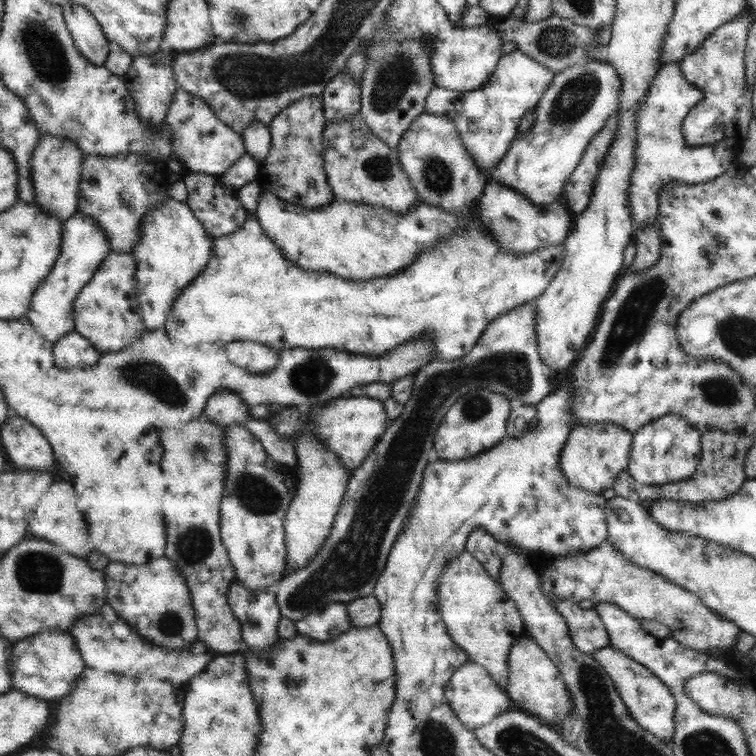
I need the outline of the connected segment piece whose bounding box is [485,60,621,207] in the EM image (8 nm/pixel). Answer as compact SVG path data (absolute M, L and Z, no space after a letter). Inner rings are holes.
M588 60L555 73L550 86L535 106L535 121L527 133L517 133L504 158L485 176L544 207L563 194L569 174L578 166L586 146L619 107L621 80L608 62Z

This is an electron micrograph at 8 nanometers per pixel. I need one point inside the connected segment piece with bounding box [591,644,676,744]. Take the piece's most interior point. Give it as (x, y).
(650, 703)

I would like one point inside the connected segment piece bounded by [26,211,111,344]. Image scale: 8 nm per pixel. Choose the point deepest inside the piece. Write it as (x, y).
(83, 247)

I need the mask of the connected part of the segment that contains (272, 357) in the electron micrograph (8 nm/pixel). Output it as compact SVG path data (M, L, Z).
M235 341L224 348L228 360L249 373L266 374L279 363L279 351L258 342Z

